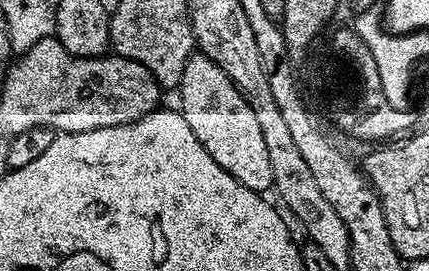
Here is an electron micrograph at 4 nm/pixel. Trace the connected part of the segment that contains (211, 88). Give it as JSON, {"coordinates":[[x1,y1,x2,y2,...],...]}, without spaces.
{"coordinates":[[194,53,183,68,179,93,180,112,187,120,191,132,195,132,195,140,203,144,211,160,215,160,223,172,231,172,231,176,235,176,243,188,268,191,271,186,269,161,259,123,251,104,237,91,236,84,227,76,227,72,223,72,223,68,219,68,204,54]]}

